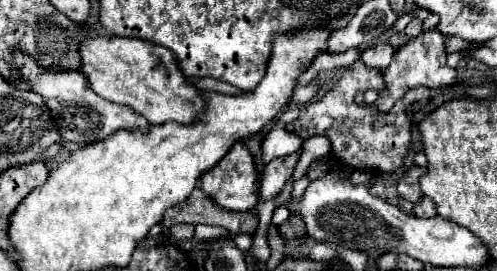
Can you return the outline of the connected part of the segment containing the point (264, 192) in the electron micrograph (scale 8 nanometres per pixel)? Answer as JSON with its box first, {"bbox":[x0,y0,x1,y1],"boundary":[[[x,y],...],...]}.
{"bbox":[260,150,302,200],"boundary":[[[302,150],[294,152],[292,156],[274,158],[272,162],[266,164],[264,176],[262,176],[262,182],[260,182],[260,198],[262,200],[272,200],[274,196],[280,194],[282,186],[292,176],[296,162],[300,160],[300,154],[302,154]]]}

